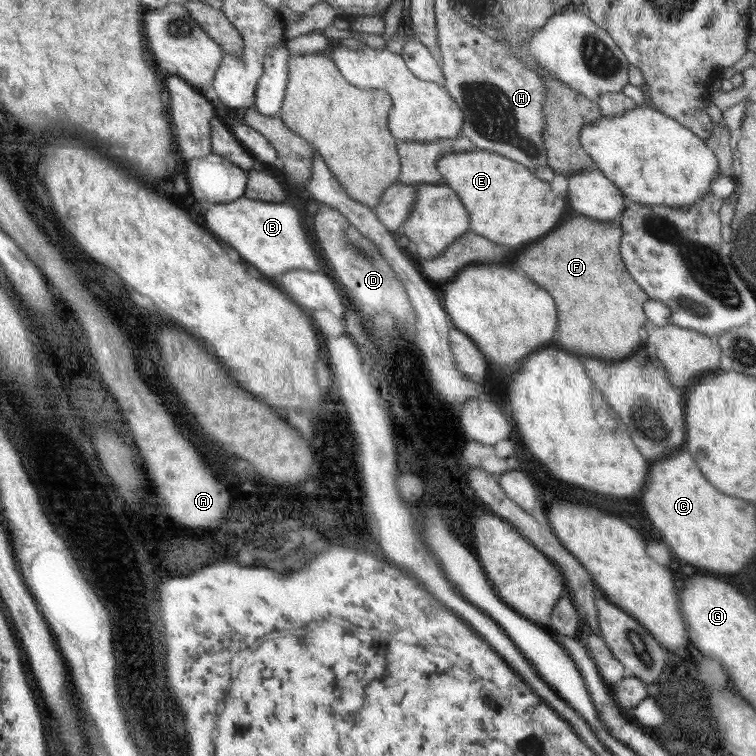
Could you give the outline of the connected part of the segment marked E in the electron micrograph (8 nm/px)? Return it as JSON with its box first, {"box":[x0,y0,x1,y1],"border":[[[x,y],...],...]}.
{"box":[436,150,566,246],"border":[[[489,150],[446,153],[436,164],[469,213],[469,231],[502,246],[524,246],[562,222],[566,200],[522,163]]]}

